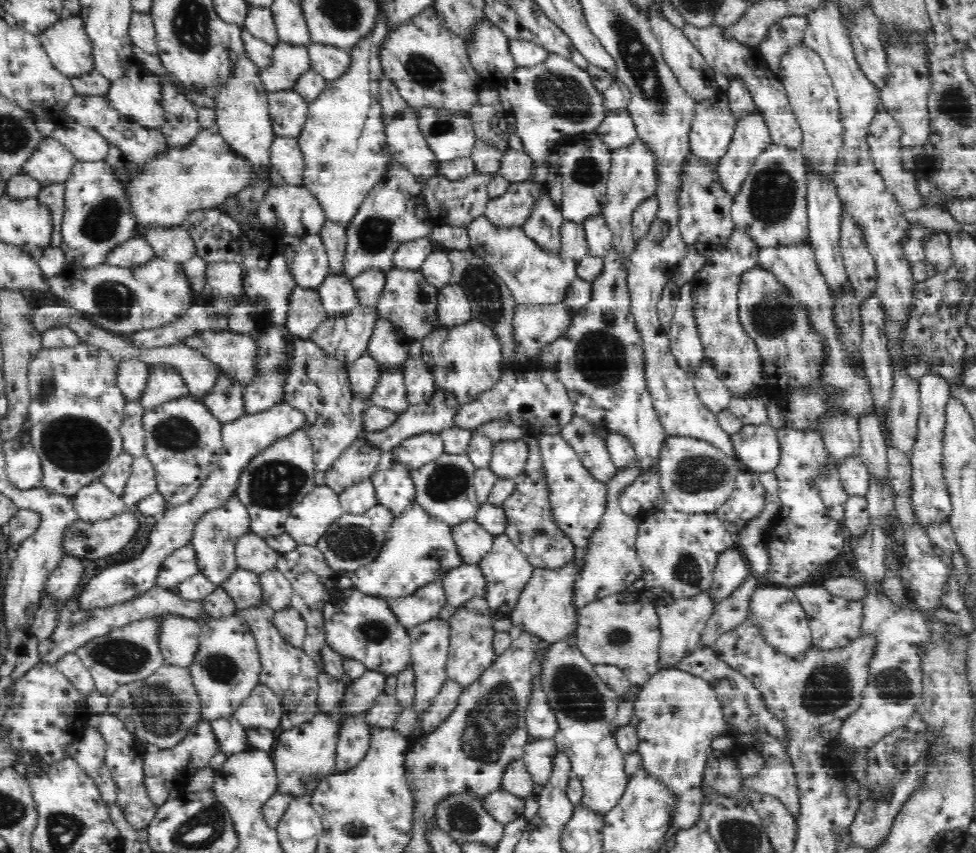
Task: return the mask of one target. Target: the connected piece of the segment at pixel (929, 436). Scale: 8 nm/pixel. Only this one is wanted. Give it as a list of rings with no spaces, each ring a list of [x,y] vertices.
[[[936,365],[928,367],[922,376],[919,376],[920,386],[919,395],[922,407],[922,415],[918,420],[918,436],[916,438],[916,444],[914,444],[914,450],[911,458],[912,463],[912,484],[914,485],[914,506],[916,512],[919,514],[921,522],[925,526],[932,524],[934,519],[942,519],[951,516],[951,500],[943,477],[943,430],[946,424],[946,406],[950,402],[951,398],[951,384],[949,379],[940,375]]]

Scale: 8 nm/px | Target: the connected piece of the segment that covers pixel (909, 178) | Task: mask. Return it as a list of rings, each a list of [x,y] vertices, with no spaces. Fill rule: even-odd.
[[[881,108],[879,116],[867,129],[867,147],[875,170],[884,178],[888,191],[898,198],[904,209],[913,209],[924,204],[916,195],[916,177],[902,170],[899,159],[898,139],[900,129],[890,115]]]

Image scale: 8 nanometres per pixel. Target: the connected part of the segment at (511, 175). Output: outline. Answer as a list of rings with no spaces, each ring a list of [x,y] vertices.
[[[508,150],[506,156],[502,158],[502,168],[499,176],[506,178],[511,184],[537,183],[537,168],[534,166],[535,160],[532,160],[527,153]]]

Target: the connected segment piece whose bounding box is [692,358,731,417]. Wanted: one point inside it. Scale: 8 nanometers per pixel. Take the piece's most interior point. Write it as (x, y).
(711, 391)

